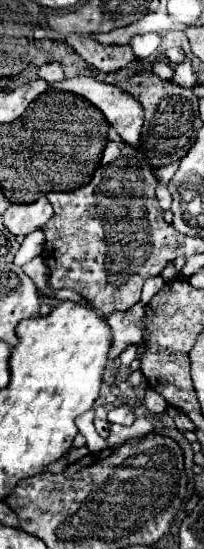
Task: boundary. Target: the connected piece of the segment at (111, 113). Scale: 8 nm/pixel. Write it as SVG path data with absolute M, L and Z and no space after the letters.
M85 76L63 78L61 82L49 86L87 98L105 114L109 124L119 132L119 136L127 144L137 146L139 130L143 124L143 112L141 112L141 104L137 104L133 96L125 96L125 92L121 92L113 84L103 84Z

